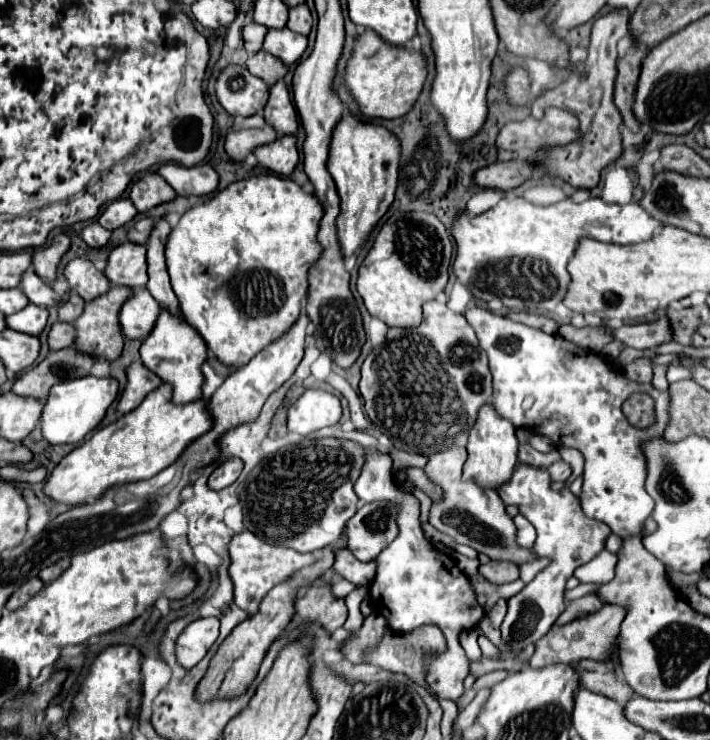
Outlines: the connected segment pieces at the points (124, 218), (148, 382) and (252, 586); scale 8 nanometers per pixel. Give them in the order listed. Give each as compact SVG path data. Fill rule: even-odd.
M118 198L114 202L110 202L104 212L100 214L98 218L98 224L104 226L106 230L116 230L124 224L128 224L130 220L134 220L134 216L138 214L138 210L134 208L132 200L126 200L126 198Z
M134 362L134 364L128 368L128 384L126 384L124 394L122 394L120 400L118 400L116 412L118 412L118 414L128 414L128 412L132 412L132 410L138 408L138 406L142 404L142 400L144 400L152 390L156 390L160 384L162 384L162 380L160 380L156 374L152 374L148 368L144 368L142 362Z
M252 532L236 534L230 542L230 558L232 564L228 568L230 578L234 582L234 600L236 604L246 610L248 614L256 614L262 598L278 584L288 580L296 570L302 566L308 566L316 560L314 554L300 554L296 550L288 550L284 546L272 546L260 538L256 538Z

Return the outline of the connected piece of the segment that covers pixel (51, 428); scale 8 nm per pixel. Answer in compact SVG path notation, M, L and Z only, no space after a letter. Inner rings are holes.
M84 376L76 380L68 380L62 384L56 384L50 390L50 396L44 404L42 412L42 434L50 444L76 444L80 442L88 432L92 432L104 418L108 406L118 396L118 380L116 378L98 378L98 376Z

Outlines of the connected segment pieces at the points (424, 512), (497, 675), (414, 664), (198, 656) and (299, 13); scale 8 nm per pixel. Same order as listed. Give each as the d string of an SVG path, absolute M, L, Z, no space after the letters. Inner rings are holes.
M416 486L414 487L412 494L416 496L416 498L420 502L420 522L427 522L432 501L428 496L426 496L426 494L424 494L424 492L422 492L422 490L417 488Z
M496 670L477 678L474 685L479 689L492 687L504 678L506 678L506 670Z
M420 626L412 632L394 632L388 628L378 648L366 656L366 662L386 668L390 672L402 672L412 680L416 680L420 686L424 686L424 652L442 654L444 650L446 650L446 640L436 626Z
M200 618L184 628L176 642L176 656L180 666L194 668L210 650L210 646L218 638L218 620L216 618Z
M300 4L300 6L290 8L288 28L290 28L292 32L304 34L304 36L310 34L310 30L312 30L312 14L310 14L310 10L308 10L306 4Z

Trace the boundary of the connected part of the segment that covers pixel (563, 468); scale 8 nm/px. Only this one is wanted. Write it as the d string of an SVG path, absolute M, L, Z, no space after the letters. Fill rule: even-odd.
M554 462L550 468L548 468L548 474L550 474L550 478L552 480L556 480L556 482L566 482L568 480L568 476L570 476L570 466L566 464L566 462Z

